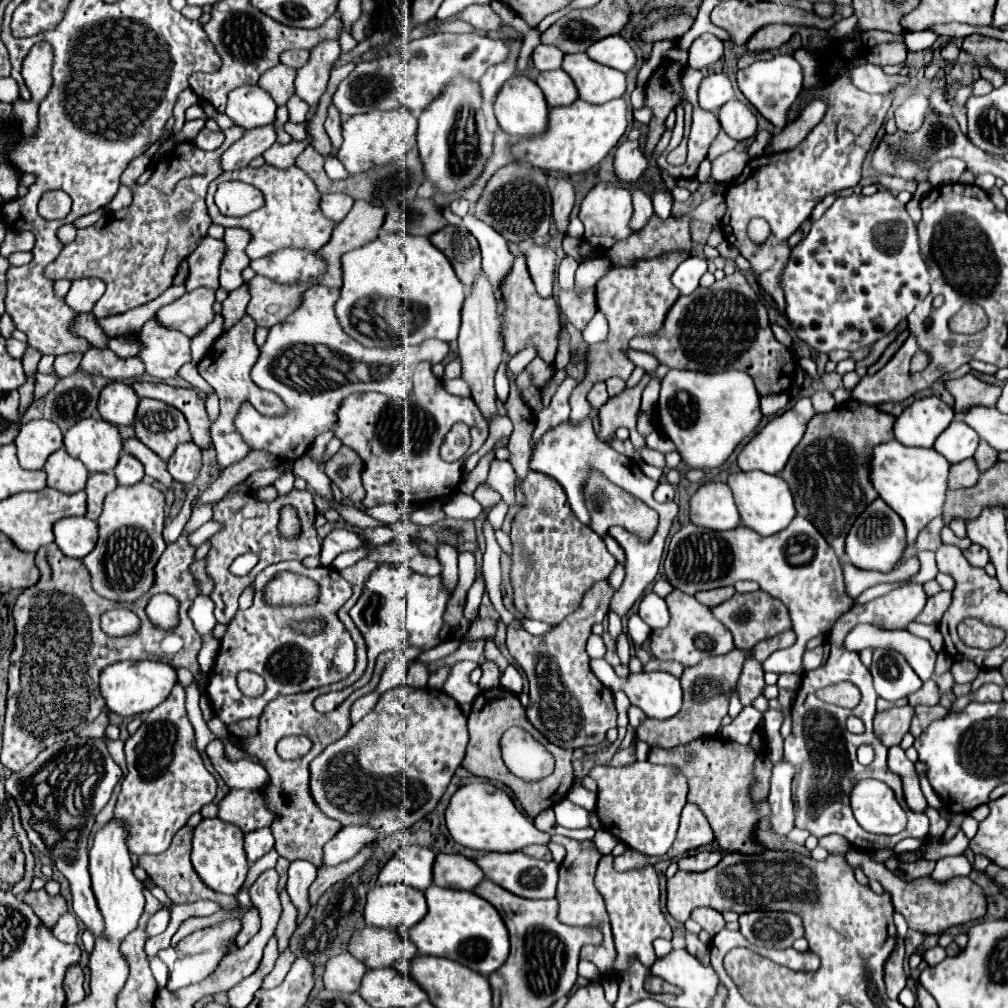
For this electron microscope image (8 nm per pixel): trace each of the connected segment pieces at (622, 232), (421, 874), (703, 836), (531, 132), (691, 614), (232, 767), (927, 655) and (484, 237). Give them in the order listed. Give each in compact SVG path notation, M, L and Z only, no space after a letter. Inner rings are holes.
M598 183L580 205L580 221L586 227L584 239L590 241L590 233L608 233L612 241L620 241L628 237L632 231L628 229L628 221L632 217L632 197L626 187L612 183Z
M408 845L398 849L398 853L380 869L378 883L406 883L416 889L426 889L432 885L432 865L434 851L422 845Z
M686 803L680 817L680 827L674 839L674 845L668 851L668 857L682 857L688 849L696 849L714 841L714 831L704 817L704 813L694 805Z
M514 75L500 87L494 103L494 113L496 113L498 125L516 139L536 137L544 133L544 129L548 127L548 105L544 101L542 89L538 89L538 85L526 75Z
M674 589L666 597L666 603L670 611L670 623L664 629L652 631L650 637L650 651L656 659L678 661L684 667L692 667L710 655L724 655L734 649L732 633L712 615L712 611L706 605L700 605L692 595Z
M212 741L206 747L208 757L212 759L214 769L220 773L224 783L230 789L246 789L246 791L264 791L268 785L268 771L252 761L246 763L230 763L224 757L224 745L220 741Z
M872 627L872 635L868 639L868 647L882 647L898 651L906 657L910 667L916 671L916 675L922 681L928 681L934 671L936 651L930 647L930 643L922 637L912 635L910 631L880 631Z
M468 215L464 225L468 225L468 231L472 231L472 235L480 243L482 269L484 269L488 281L492 283L492 291L494 291L494 297L496 297L498 305L502 305L500 287L502 287L502 281L506 279L506 275L510 273L510 269L514 265L514 255L510 253L506 239L500 237L500 233L496 233L492 227L484 225L482 221Z

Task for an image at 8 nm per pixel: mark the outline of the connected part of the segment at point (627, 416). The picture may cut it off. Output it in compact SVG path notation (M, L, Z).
M646 373L636 386L622 391L618 397L608 399L608 403L600 409L598 441L610 445L618 427L626 427L630 433L638 433L636 413L640 411L642 393L650 380L651 375Z

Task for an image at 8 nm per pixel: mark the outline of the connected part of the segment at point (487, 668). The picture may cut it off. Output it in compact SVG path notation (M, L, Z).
M484 661L482 665L482 679L480 679L480 689L494 689L496 685L500 685L500 669L494 661Z

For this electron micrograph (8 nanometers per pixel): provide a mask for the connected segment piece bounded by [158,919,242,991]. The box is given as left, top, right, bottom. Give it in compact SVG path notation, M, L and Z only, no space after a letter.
M226 919L226 921L214 923L210 927L204 927L204 929L198 929L194 933L186 935L176 947L162 949L158 953L158 957L168 965L168 973L170 973L166 987L170 991L176 991L176 989L182 989L182 987L188 987L192 983L202 981L204 979L204 973L208 977L218 967L220 959L228 953L228 947L232 945L232 941L240 933L240 929L242 929L240 919Z

